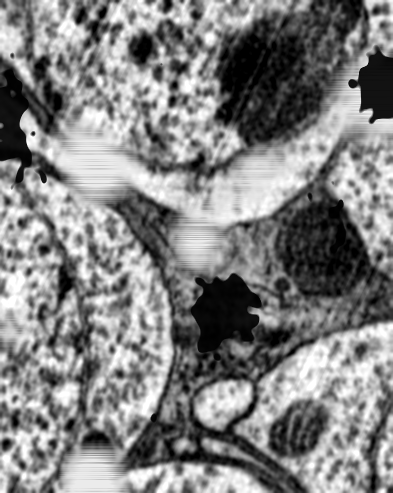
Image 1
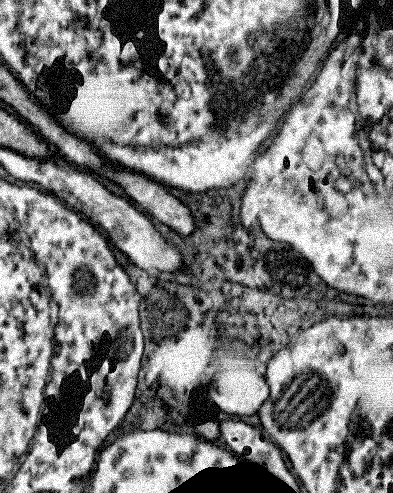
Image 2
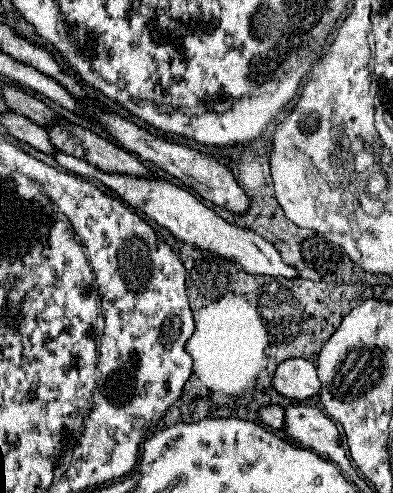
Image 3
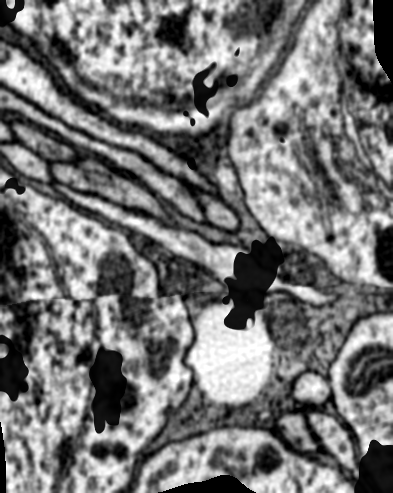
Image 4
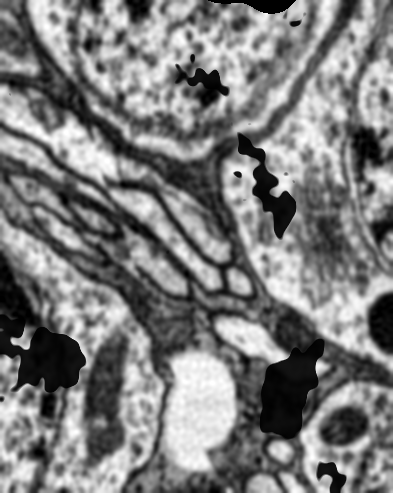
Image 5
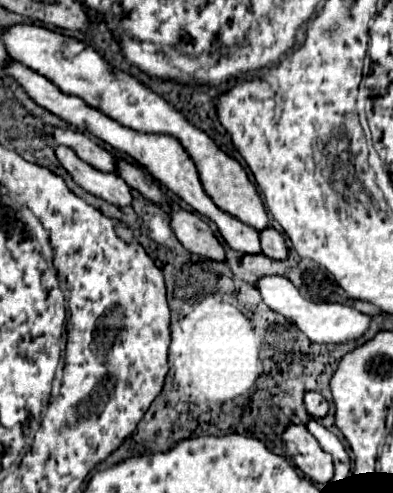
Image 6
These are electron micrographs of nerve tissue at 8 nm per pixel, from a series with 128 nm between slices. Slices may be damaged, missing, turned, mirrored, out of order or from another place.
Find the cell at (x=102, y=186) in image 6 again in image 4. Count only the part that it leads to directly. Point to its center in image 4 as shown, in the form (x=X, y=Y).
(x=22, y=159)

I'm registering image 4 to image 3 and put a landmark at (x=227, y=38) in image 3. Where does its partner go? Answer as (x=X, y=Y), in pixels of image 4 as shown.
(x=199, y=45)

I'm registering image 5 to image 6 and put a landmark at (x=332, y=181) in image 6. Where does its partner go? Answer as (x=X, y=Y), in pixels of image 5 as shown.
(x=313, y=235)

